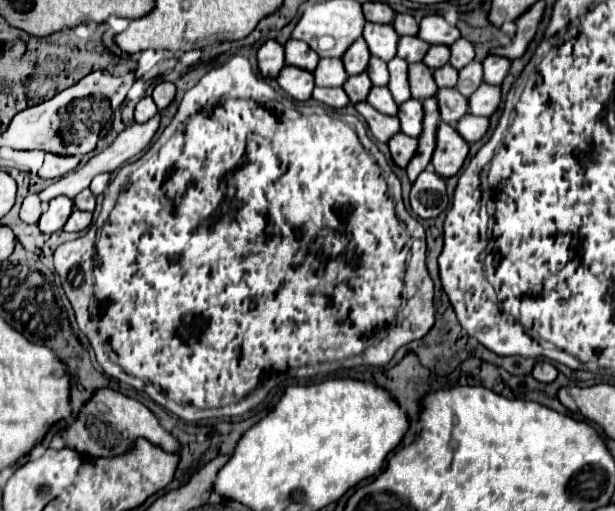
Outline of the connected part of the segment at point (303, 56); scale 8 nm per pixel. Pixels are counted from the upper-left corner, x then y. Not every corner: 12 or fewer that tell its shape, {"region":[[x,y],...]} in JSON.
{"region":[[290,39],[286,65],[316,69],[320,57],[304,41]]}

